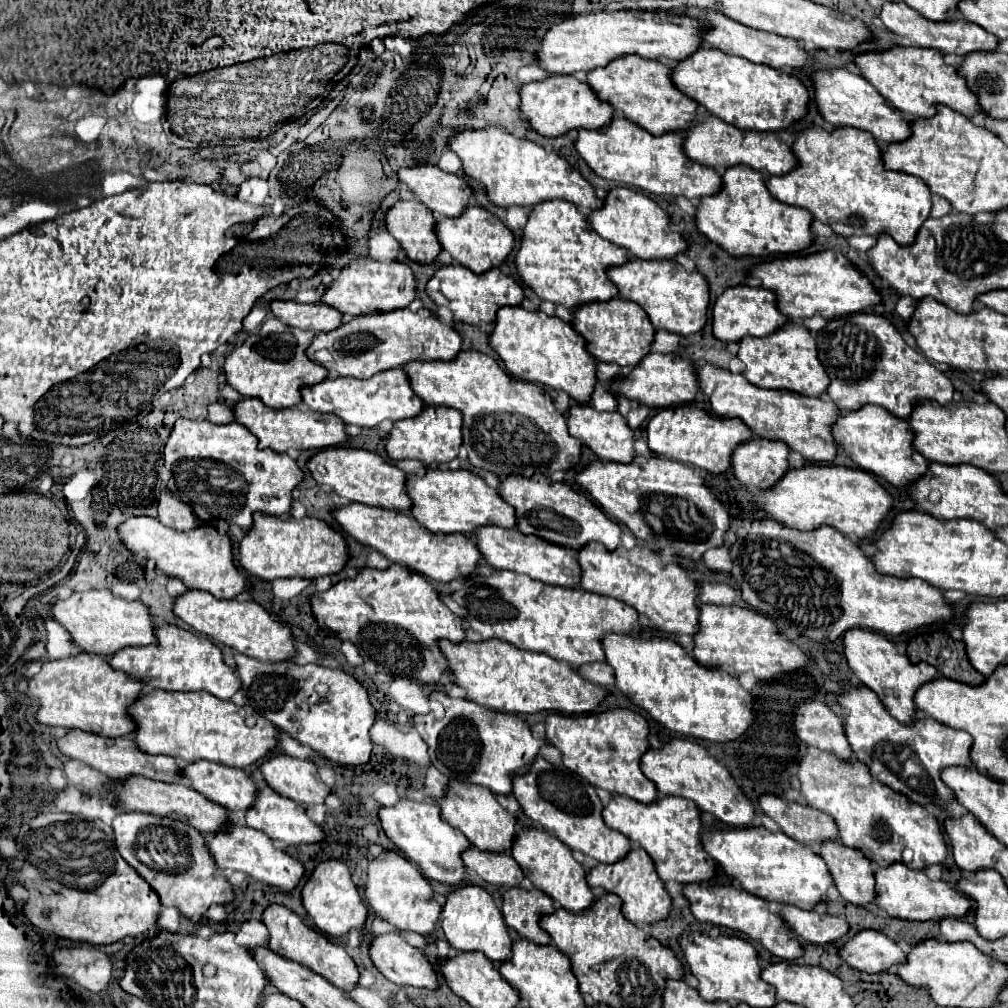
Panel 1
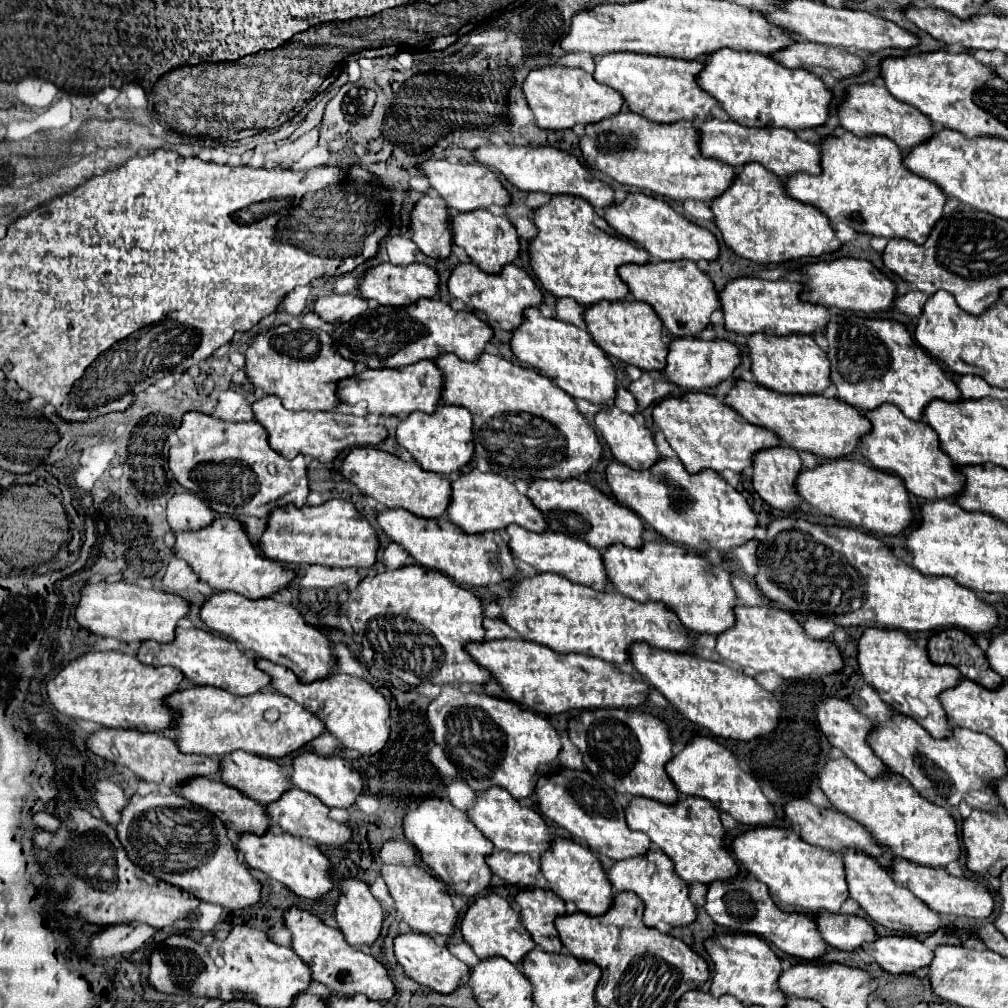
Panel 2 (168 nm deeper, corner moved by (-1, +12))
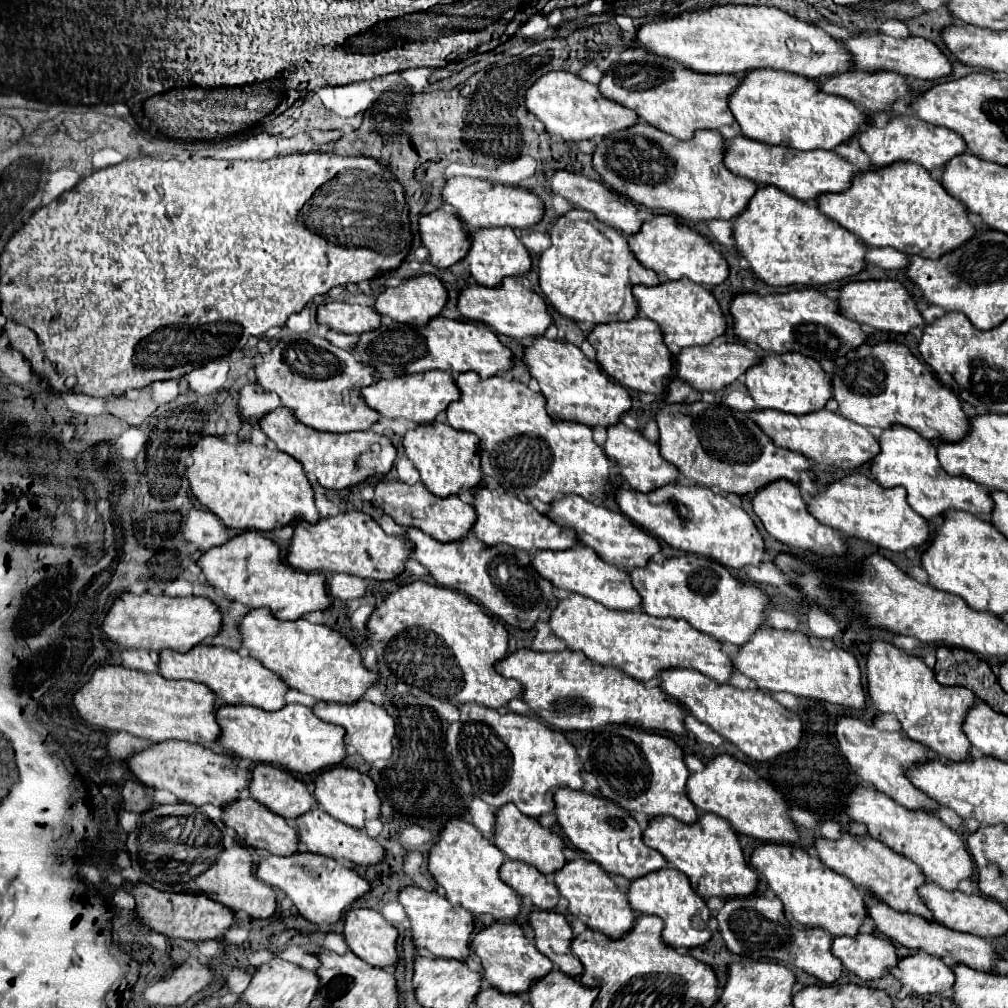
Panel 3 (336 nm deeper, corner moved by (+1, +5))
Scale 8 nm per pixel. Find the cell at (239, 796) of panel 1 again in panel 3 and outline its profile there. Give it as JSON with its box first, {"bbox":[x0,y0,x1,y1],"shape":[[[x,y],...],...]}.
{"bbox":[250,765,316,821],"shape":[[[256,765],[252,769],[250,793],[256,801],[264,803],[270,811],[288,821],[294,821],[298,815],[316,807],[316,799],[306,785],[286,769],[278,769],[274,765]]]}

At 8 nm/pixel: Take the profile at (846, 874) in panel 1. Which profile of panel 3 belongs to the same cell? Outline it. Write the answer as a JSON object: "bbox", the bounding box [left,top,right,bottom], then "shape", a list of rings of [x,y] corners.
{"bbox":[866,893,1000,973],"shape":[[[866,893],[866,903],[868,903],[868,913],[870,917],[874,919],[876,923],[876,929],[886,935],[888,939],[892,941],[898,941],[900,945],[908,947],[908,949],[916,949],[916,951],[926,951],[934,957],[948,957],[952,959],[954,963],[962,963],[962,965],[968,965],[972,969],[978,969],[978,971],[988,971],[988,973],[996,973],[994,971],[994,961],[1000,959],[996,949],[992,947],[990,941],[982,939],[982,937],[974,937],[974,935],[966,935],[966,933],[958,933],[958,931],[952,931],[952,929],[946,929],[944,925],[940,923],[930,923],[918,915],[910,915],[910,913],[898,913],[890,907],[886,907],[884,903],[880,901],[874,901],[868,893]]]}

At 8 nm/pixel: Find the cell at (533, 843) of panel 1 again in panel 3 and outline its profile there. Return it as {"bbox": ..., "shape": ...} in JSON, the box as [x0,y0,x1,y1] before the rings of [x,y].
{"bbox":[556,859,636,939],"shape":[[[584,859],[568,861],[560,871],[556,871],[556,887],[568,901],[568,911],[576,915],[592,931],[600,931],[612,939],[622,939],[622,935],[632,931],[636,913],[632,911],[628,897],[618,891],[610,875],[602,871],[602,867],[598,867],[596,863]]]}

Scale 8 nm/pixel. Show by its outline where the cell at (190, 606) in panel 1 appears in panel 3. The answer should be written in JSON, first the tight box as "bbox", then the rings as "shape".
{"bbox":[240,607,378,705],"shape":[[[264,607],[252,609],[242,617],[240,633],[244,647],[248,647],[254,659],[262,661],[276,675],[282,675],[292,689],[306,693],[316,701],[350,705],[360,701],[364,693],[378,683],[378,675],[362,665],[362,657],[352,641],[326,625],[314,625],[306,619],[282,621]]]}

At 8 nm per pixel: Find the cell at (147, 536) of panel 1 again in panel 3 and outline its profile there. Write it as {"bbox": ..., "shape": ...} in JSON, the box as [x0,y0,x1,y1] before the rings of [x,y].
{"bbox":[198,531,332,621],"shape":[[[258,531],[240,533],[226,545],[206,551],[198,559],[198,565],[202,567],[206,581],[220,589],[228,599],[240,601],[252,609],[268,607],[278,619],[296,621],[312,611],[326,611],[332,607],[326,589],[326,575],[306,573],[290,567],[284,561],[280,547]]]}

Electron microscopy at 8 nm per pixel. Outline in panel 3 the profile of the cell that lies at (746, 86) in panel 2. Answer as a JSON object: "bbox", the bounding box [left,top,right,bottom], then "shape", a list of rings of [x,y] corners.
{"bbox":[730,69,870,151],"shape":[[[770,69],[750,71],[742,79],[738,89],[730,95],[730,111],[746,137],[768,145],[792,145],[800,151],[834,151],[870,123],[870,117],[852,101],[824,93],[816,81]]]}

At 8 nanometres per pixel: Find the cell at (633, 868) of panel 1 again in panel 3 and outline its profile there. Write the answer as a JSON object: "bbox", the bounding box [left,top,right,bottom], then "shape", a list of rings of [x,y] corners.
{"bbox":[628,869,712,949],"shape":[[[662,869],[650,875],[644,875],[642,879],[636,879],[630,885],[628,899],[630,899],[632,909],[638,915],[658,915],[660,919],[664,919],[666,927],[664,927],[662,937],[672,947],[694,949],[694,947],[706,945],[712,939],[712,931],[708,929],[708,921],[712,919],[712,913],[708,911],[706,901],[696,891],[692,891],[690,881],[680,871]]]}

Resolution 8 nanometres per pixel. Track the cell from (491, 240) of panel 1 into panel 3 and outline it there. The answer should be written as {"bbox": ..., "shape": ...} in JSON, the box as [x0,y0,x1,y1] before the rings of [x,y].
{"bbox":[466,227,532,287],"shape":[[[498,227],[498,229],[480,229],[472,233],[472,247],[466,255],[466,261],[470,265],[470,275],[484,287],[500,287],[502,279],[506,277],[524,277],[530,273],[532,261],[530,253],[522,245],[522,241],[514,235],[510,227]]]}

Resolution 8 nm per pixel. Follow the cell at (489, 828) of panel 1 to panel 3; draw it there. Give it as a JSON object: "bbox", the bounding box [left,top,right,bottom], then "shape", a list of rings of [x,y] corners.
{"bbox":[494,803,568,875],"shape":[[[514,803],[504,805],[498,815],[496,815],[496,831],[494,831],[494,843],[498,849],[502,849],[510,859],[516,861],[524,861],[534,865],[540,873],[548,875],[548,873],[556,873],[564,867],[564,863],[568,861],[564,855],[564,839],[560,835],[556,835],[552,829],[542,827],[534,817],[524,815],[522,811],[518,811],[518,807]]]}

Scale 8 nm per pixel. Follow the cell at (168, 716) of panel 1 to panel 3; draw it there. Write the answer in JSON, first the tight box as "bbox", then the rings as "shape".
{"bbox":[216,703,348,775],"shape":[[[300,703],[286,705],[280,711],[264,711],[250,705],[222,705],[216,715],[222,727],[222,737],[218,741],[230,747],[240,759],[250,759],[252,763],[270,763],[308,775],[332,769],[348,757],[344,743],[346,731],[322,721],[312,709]]]}

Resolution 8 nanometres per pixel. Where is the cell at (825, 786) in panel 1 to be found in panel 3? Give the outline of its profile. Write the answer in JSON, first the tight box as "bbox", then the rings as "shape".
{"bbox":[848,787,974,891],"shape":[[[856,787],[848,795],[848,815],[854,821],[864,823],[868,827],[868,833],[890,847],[894,853],[900,853],[920,865],[924,869],[924,875],[946,891],[954,891],[962,879],[970,879],[974,875],[974,863],[966,851],[966,845],[934,813],[910,811],[880,791]]]}

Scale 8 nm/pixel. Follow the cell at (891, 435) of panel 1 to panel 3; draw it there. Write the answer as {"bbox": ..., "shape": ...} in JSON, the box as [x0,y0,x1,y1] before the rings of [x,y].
{"bbox":[872,425,994,521],"shape":[[[894,425],[890,431],[886,429],[882,433],[880,453],[876,455],[872,473],[882,487],[904,487],[908,491],[910,507],[928,521],[950,509],[968,511],[974,515],[990,515],[994,509],[994,501],[986,487],[966,479],[964,475],[948,475],[936,457],[936,445],[902,425]]]}

